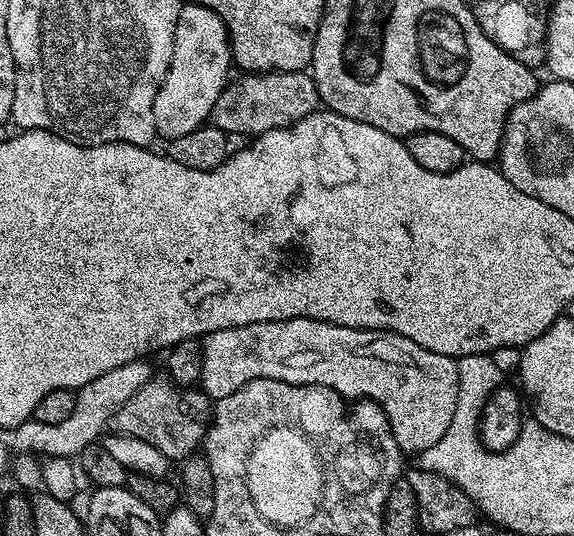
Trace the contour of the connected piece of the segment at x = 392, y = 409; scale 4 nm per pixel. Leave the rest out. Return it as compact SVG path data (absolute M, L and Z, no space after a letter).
M312 318L243 324L202 335L199 364L202 393L215 400L237 392L247 382L268 378L295 385L321 385L335 389L348 400L371 399L378 402L391 425L391 435L407 456L418 456L423 450L433 447L449 428L457 408L458 361L391 330L362 330Z

